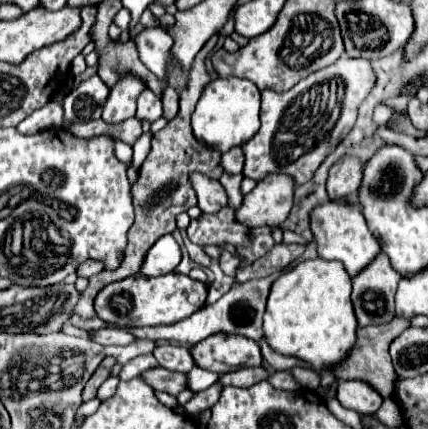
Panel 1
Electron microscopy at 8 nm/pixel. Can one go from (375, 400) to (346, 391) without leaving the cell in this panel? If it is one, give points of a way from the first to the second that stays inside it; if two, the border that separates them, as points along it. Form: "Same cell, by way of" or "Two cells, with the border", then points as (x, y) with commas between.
Same cell, by way of (374, 399)

